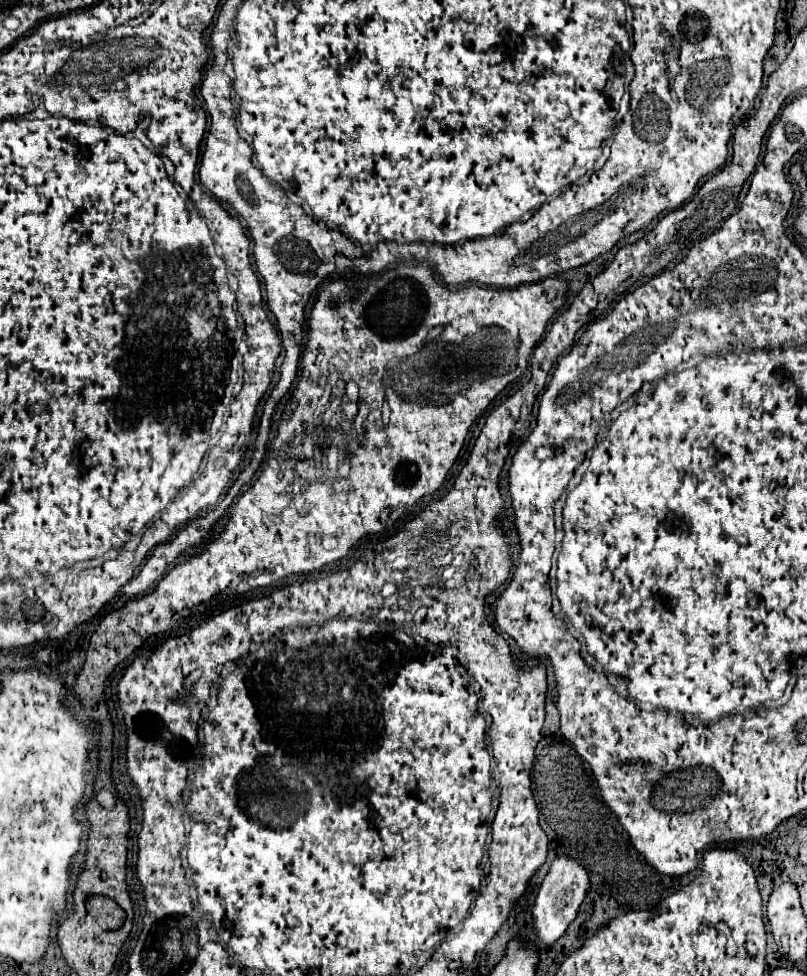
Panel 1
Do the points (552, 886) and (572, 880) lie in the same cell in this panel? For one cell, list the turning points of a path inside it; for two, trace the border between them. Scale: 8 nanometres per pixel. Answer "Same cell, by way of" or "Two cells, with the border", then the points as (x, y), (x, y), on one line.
Same cell, by way of (562, 885)

